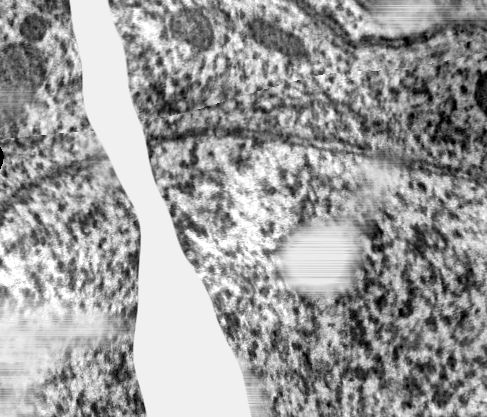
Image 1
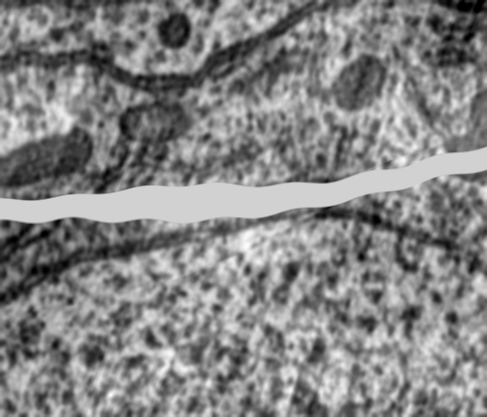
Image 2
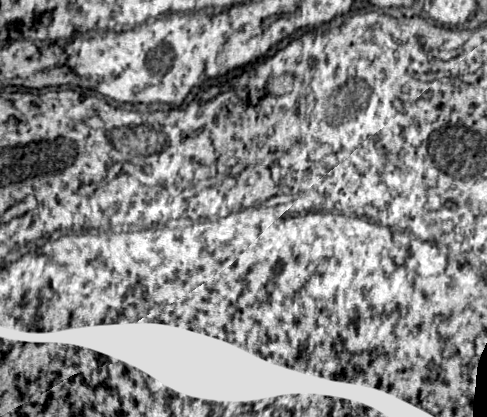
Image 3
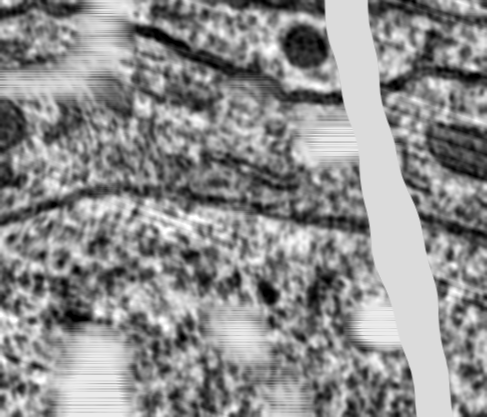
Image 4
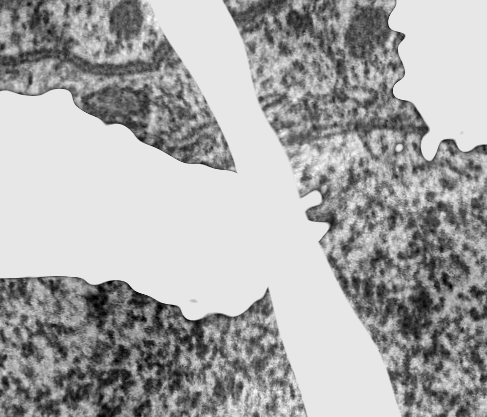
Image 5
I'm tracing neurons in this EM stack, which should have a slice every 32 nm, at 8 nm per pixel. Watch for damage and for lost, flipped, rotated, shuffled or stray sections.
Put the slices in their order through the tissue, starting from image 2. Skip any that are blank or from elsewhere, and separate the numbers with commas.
2, 3, 5, 4, 1

